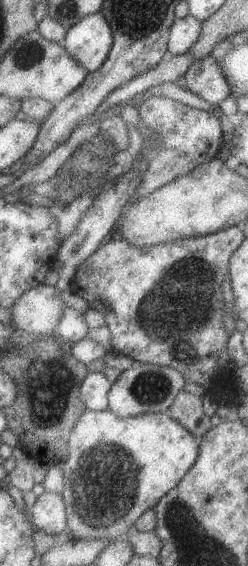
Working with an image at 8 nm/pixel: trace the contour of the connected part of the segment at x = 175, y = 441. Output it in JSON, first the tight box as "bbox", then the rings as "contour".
{"bbox":[64,409,200,540],"contour":[[[107,409],[105,411],[87,410],[77,426],[70,439],[70,458],[65,462],[65,491],[64,498],[67,504],[68,524],[70,527],[70,535],[74,539],[92,539],[107,538],[107,540],[123,539],[132,529],[135,529],[137,520],[148,512],[150,509],[155,509],[156,505],[166,496],[173,488],[178,487],[179,482],[187,476],[187,472],[194,468],[200,454],[199,438],[190,429],[185,428],[177,420],[174,420],[169,413],[152,413],[149,415],[135,416],[133,418],[123,418],[117,416],[113,410]]]}

